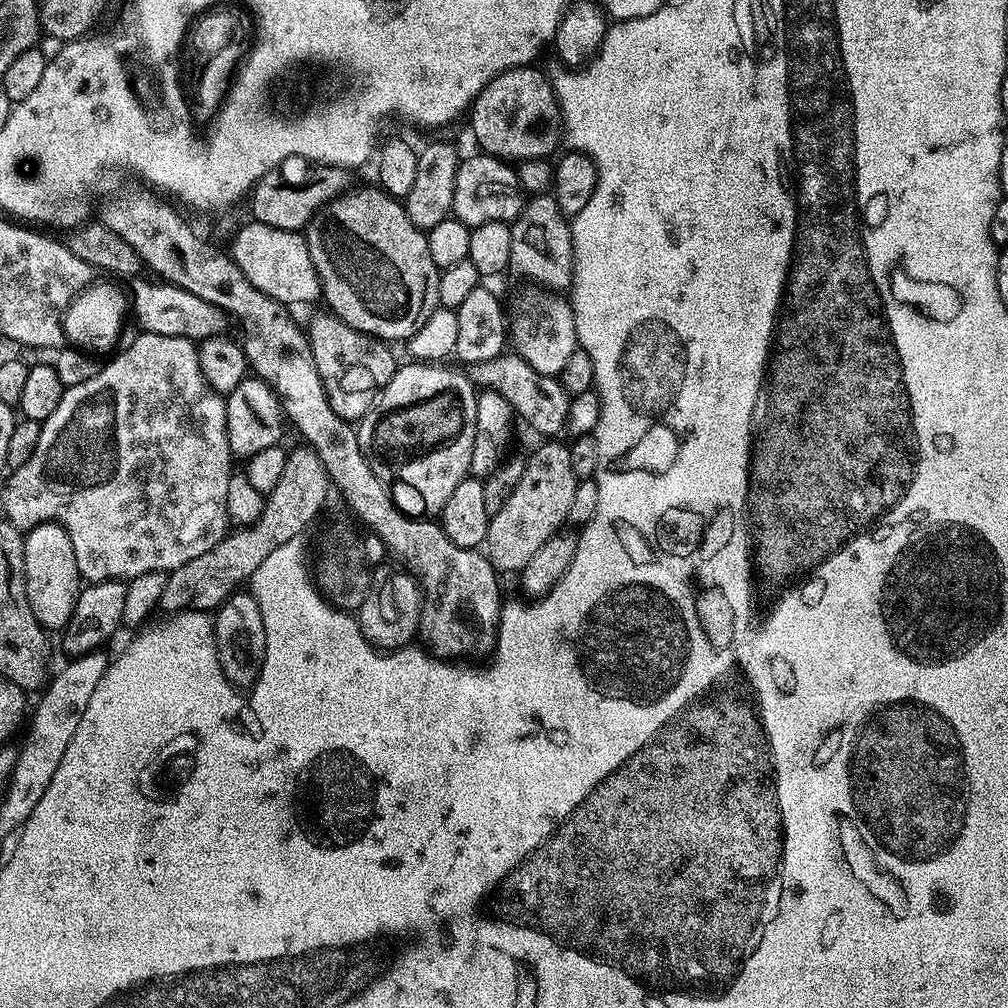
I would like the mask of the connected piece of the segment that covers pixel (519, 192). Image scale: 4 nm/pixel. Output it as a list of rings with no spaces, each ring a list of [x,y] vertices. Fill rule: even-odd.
[[[475,154],[461,159],[458,178],[455,182],[453,215],[473,229],[486,222],[508,224],[519,216],[526,203],[526,193],[517,176],[517,169],[511,163],[499,160],[497,156]]]

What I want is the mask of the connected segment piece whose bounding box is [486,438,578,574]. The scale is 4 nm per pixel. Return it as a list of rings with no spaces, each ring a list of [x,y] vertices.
[[[556,438],[549,439],[536,453],[528,456],[526,474],[522,474],[518,486],[514,486],[514,494],[506,498],[506,506],[488,521],[486,555],[492,561],[492,567],[501,573],[519,573],[526,562],[534,558],[542,542],[565,527],[578,479],[571,462],[570,447],[560,442]]]

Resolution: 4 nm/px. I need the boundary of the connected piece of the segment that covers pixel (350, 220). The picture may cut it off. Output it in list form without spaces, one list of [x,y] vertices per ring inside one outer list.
[[[373,186],[373,188],[354,188],[341,192],[333,200],[328,201],[327,204],[323,204],[306,225],[308,249],[310,250],[310,258],[314,262],[314,270],[320,279],[323,303],[326,302],[332,307],[329,308],[331,315],[336,316],[342,322],[346,322],[354,330],[365,332],[367,336],[376,336],[385,342],[393,342],[392,340],[406,342],[422,326],[422,322],[426,322],[426,318],[430,318],[432,311],[438,307],[440,302],[438,298],[438,282],[440,281],[442,270],[436,265],[434,258],[430,258],[430,246],[428,245],[425,229],[414,226],[414,222],[410,222],[408,211],[404,209],[403,203],[397,197],[388,195],[379,186]]]

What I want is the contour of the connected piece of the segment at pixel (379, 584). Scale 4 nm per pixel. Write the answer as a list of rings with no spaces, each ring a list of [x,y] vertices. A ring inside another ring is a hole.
[[[380,566],[372,573],[372,588],[366,602],[358,609],[360,629],[372,644],[381,650],[395,650],[411,645],[420,632],[420,619],[424,613],[424,590],[411,571]]]

